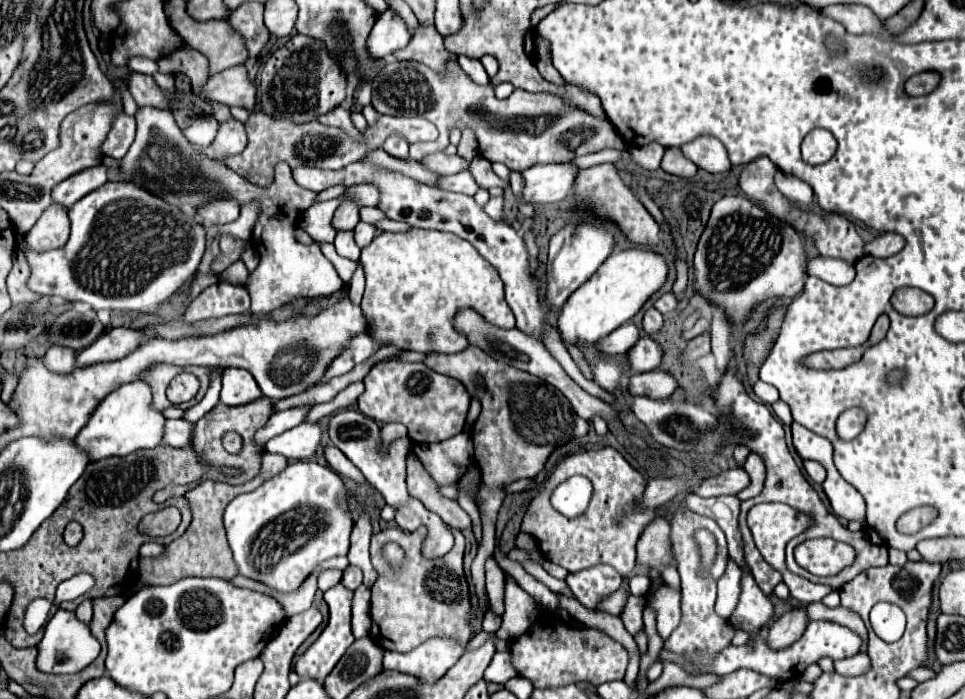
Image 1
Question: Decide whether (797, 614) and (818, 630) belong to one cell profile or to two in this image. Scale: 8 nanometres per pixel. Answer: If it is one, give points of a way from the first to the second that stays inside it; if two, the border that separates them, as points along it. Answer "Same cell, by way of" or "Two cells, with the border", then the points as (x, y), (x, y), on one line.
Two cells, with the border (765, 635), (766, 645), (770, 649), (786, 649), (786, 647), (795, 643), (804, 634), (806, 625), (809, 622)

